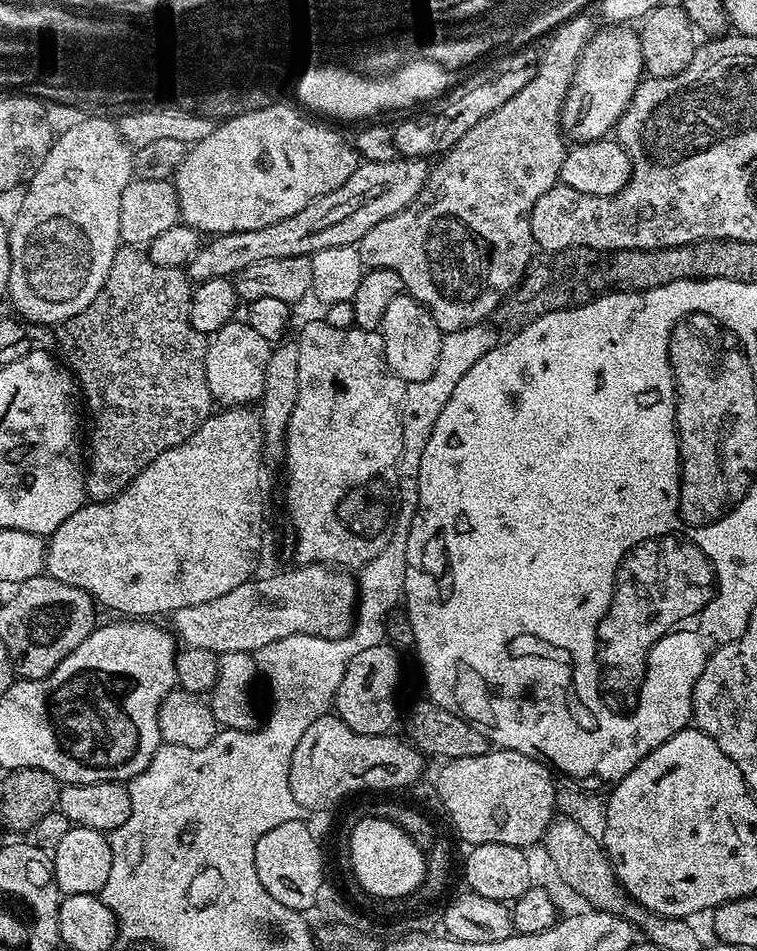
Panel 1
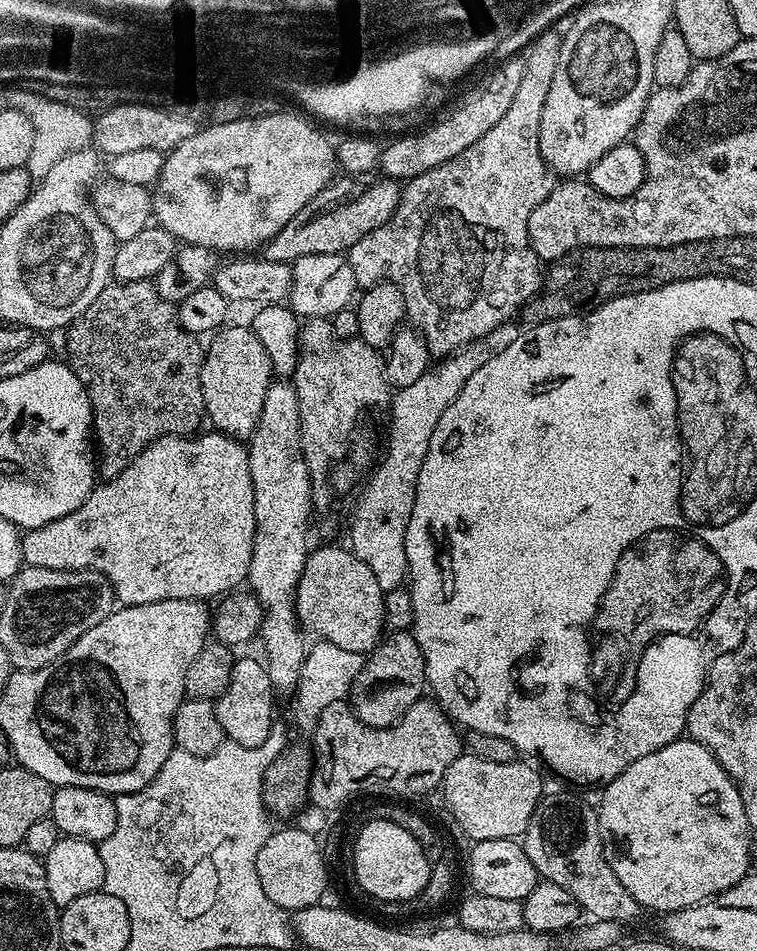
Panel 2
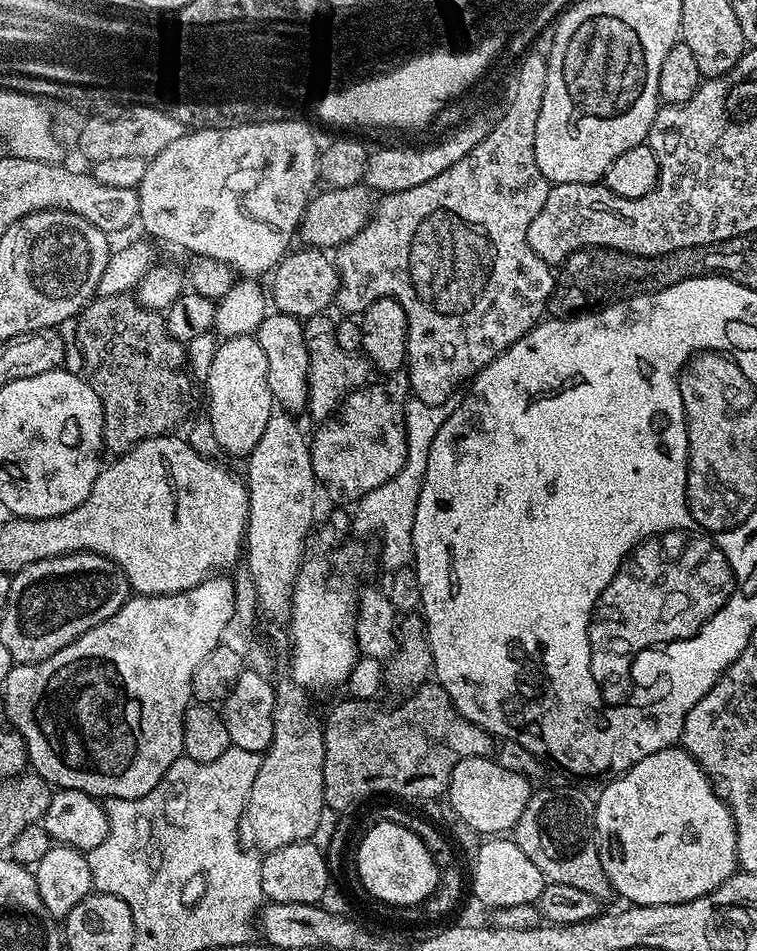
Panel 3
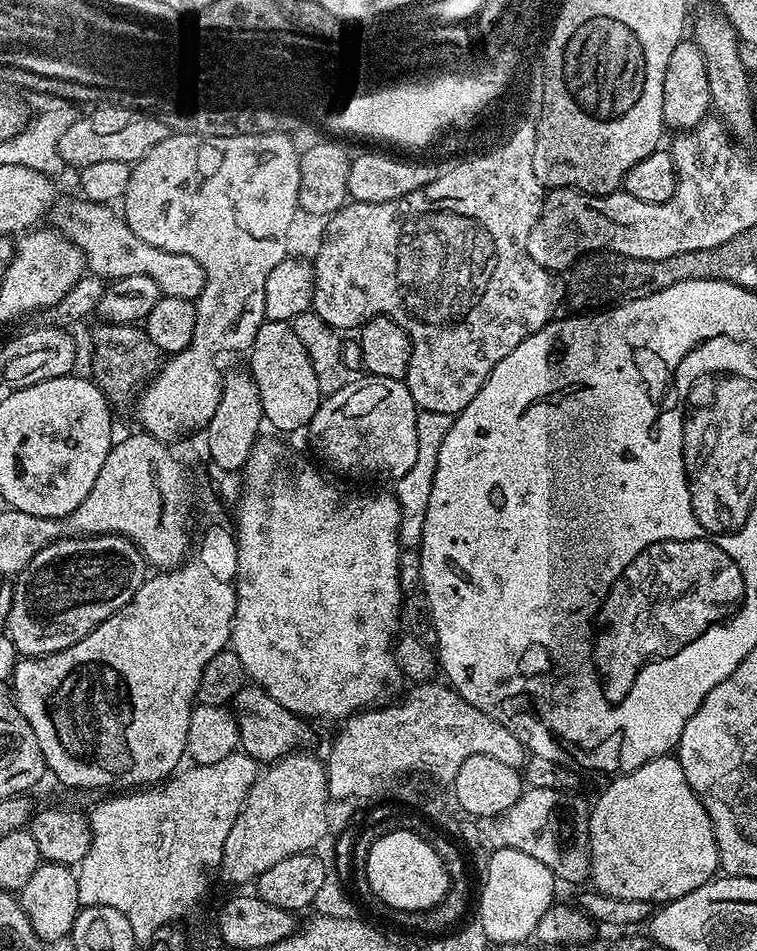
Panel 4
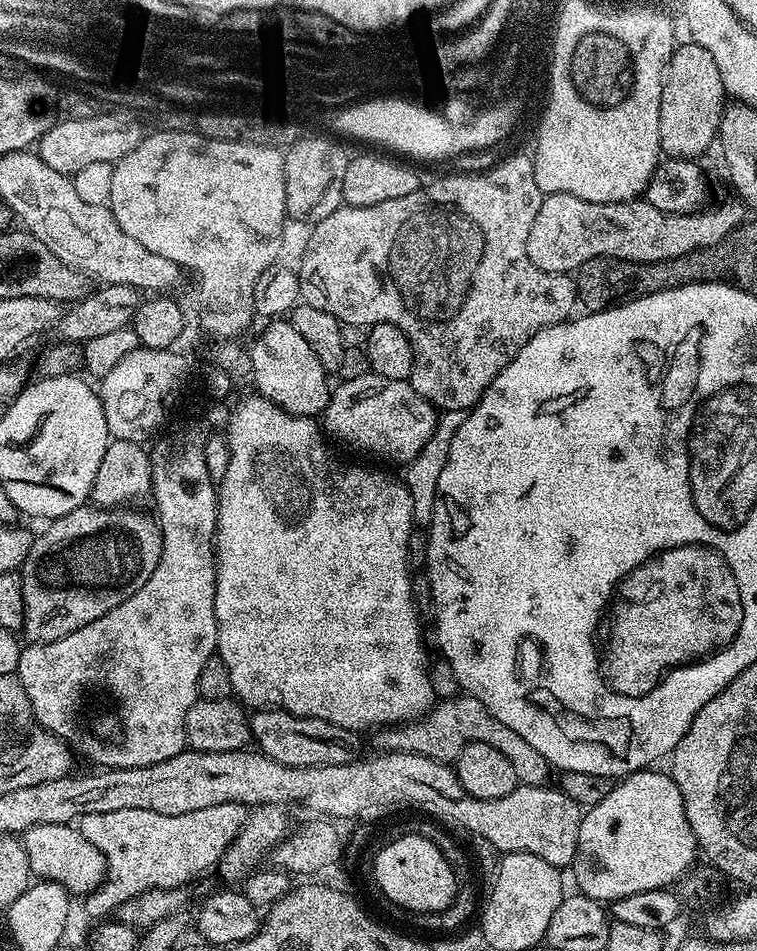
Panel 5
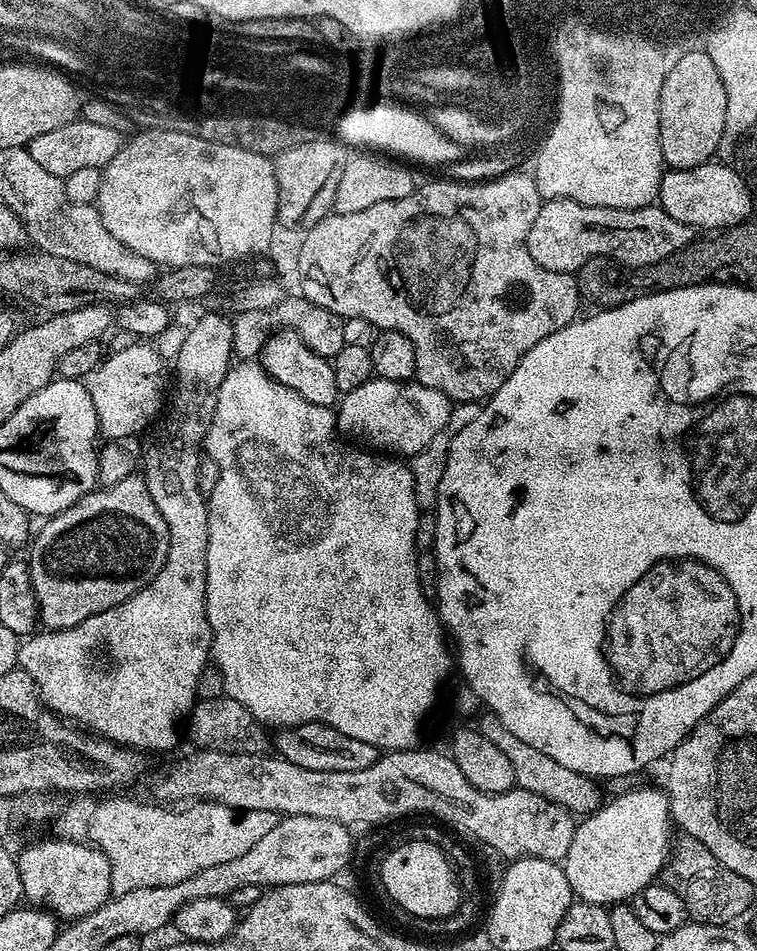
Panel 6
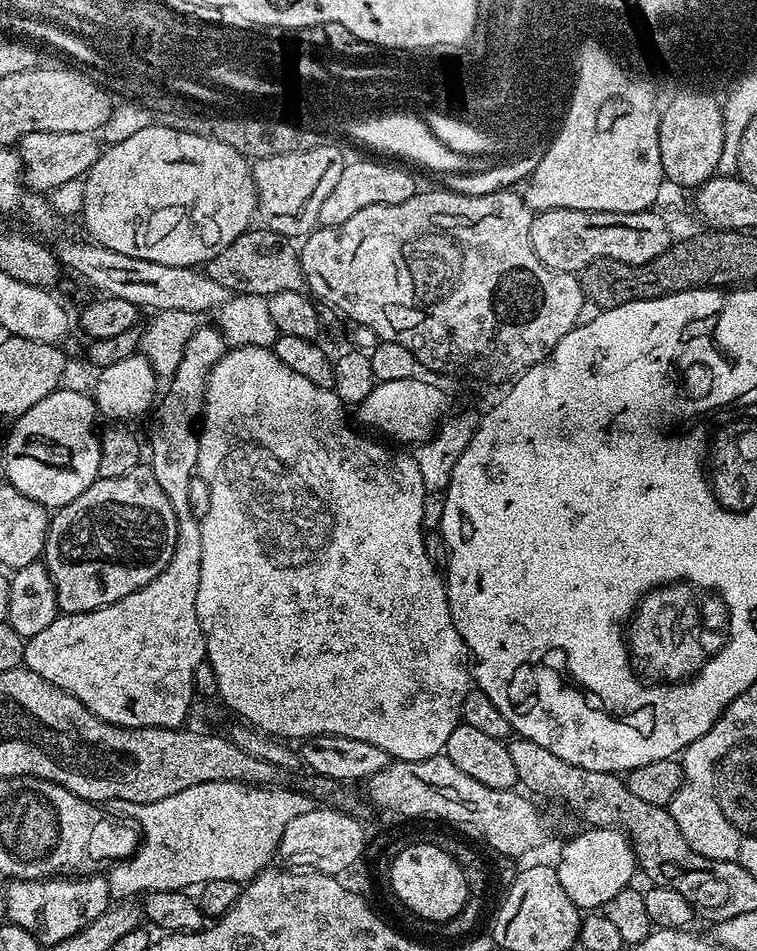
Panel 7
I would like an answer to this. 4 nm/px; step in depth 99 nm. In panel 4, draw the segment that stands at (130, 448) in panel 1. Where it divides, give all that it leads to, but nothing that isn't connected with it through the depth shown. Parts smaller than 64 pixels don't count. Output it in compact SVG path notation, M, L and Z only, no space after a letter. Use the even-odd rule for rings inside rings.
M97 323L92 332L92 373L91 379L108 397L109 405L131 405L134 393L148 383L162 367L162 353L154 342L150 342L143 327L134 324Z

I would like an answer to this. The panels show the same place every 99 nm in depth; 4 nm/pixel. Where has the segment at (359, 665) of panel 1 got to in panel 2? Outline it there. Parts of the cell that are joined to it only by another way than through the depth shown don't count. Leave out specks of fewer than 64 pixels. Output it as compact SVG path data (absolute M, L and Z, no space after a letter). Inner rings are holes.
M411 631L392 632L389 640L381 639L353 684L350 704L363 724L372 728L390 728L418 703L426 692L426 662L420 643Z

